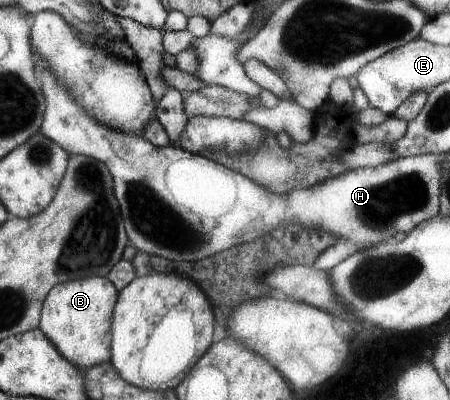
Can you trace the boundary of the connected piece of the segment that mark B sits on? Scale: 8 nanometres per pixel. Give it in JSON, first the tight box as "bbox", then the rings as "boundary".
{"bbox":[39,276,119,368],"boundary":[[[89,276],[58,283],[43,302],[39,329],[63,358],[78,368],[90,368],[111,359],[111,320],[119,292],[106,276]]]}

